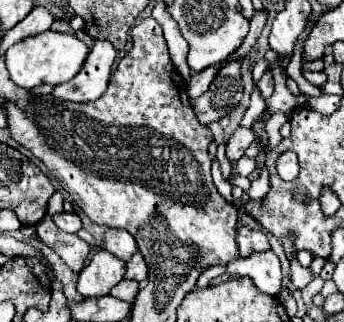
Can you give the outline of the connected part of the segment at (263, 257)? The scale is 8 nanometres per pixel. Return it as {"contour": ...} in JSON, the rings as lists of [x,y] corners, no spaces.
{"contour":[[[273,250],[251,252],[247,258],[237,258],[227,264],[227,272],[231,276],[251,278],[255,286],[269,296],[277,296],[281,290],[281,266]]]}

